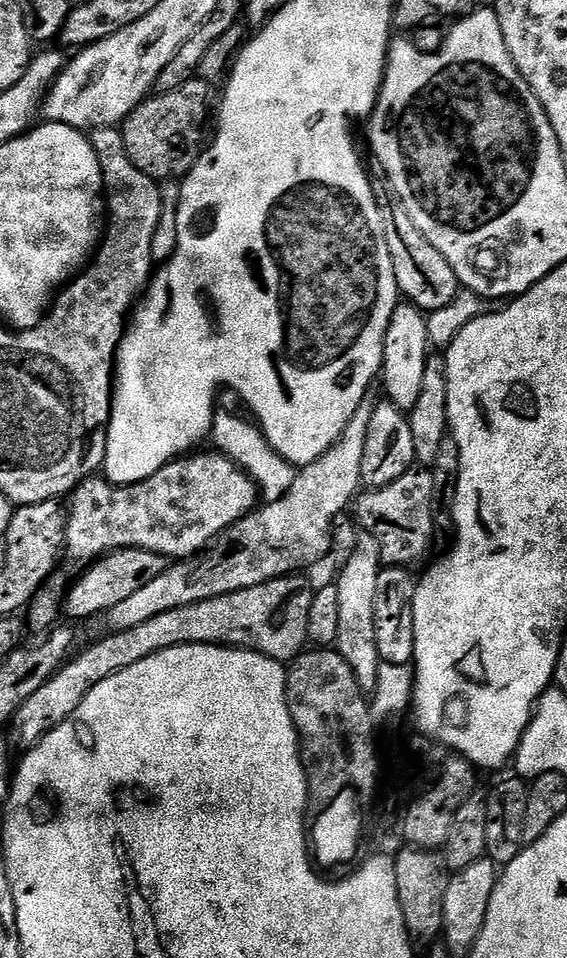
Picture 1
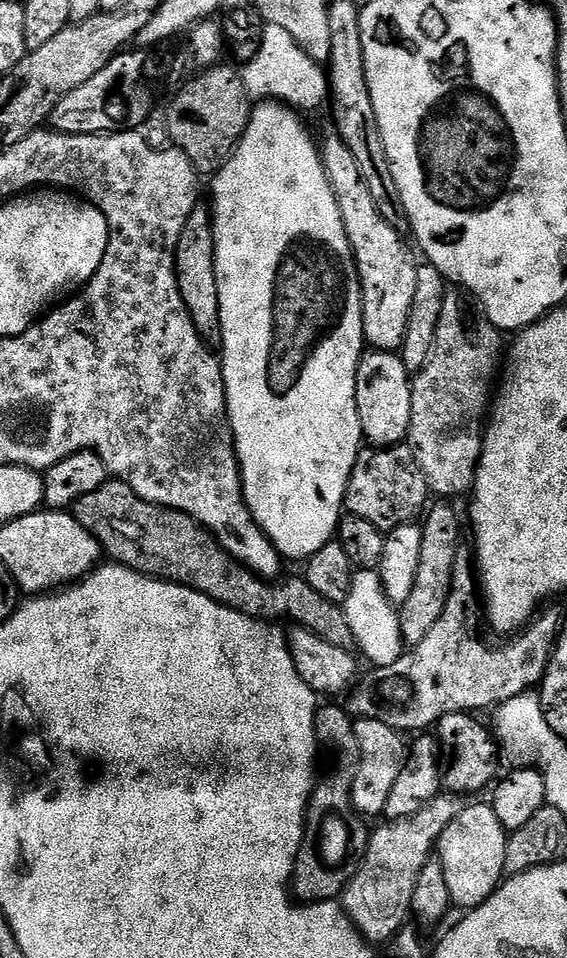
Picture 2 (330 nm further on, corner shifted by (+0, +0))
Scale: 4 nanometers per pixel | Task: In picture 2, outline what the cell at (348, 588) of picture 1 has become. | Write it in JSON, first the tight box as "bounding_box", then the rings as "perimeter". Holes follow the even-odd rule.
{"bounding_box":[350,719,406,816],"perimeter":[[[357,719],[353,723],[351,743],[356,744],[356,777],[353,775],[350,780],[350,804],[364,816],[384,816],[390,790],[394,790],[394,782],[398,782],[398,774],[404,769],[406,744],[400,740],[401,733],[382,722]]]}

